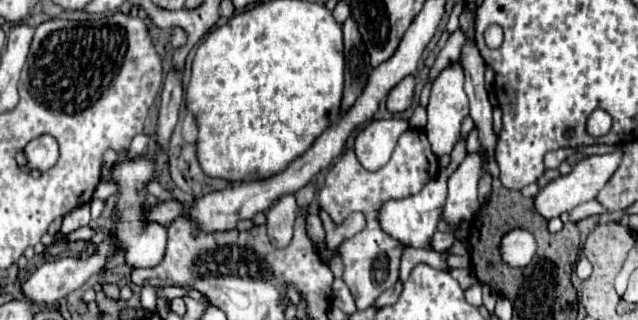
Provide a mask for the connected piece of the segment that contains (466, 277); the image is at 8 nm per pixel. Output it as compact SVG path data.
M451 268L449 270L449 273L459 282L463 290L467 289L467 287L471 287L471 285L474 285L478 282L478 279L476 278L476 275L472 268Z

